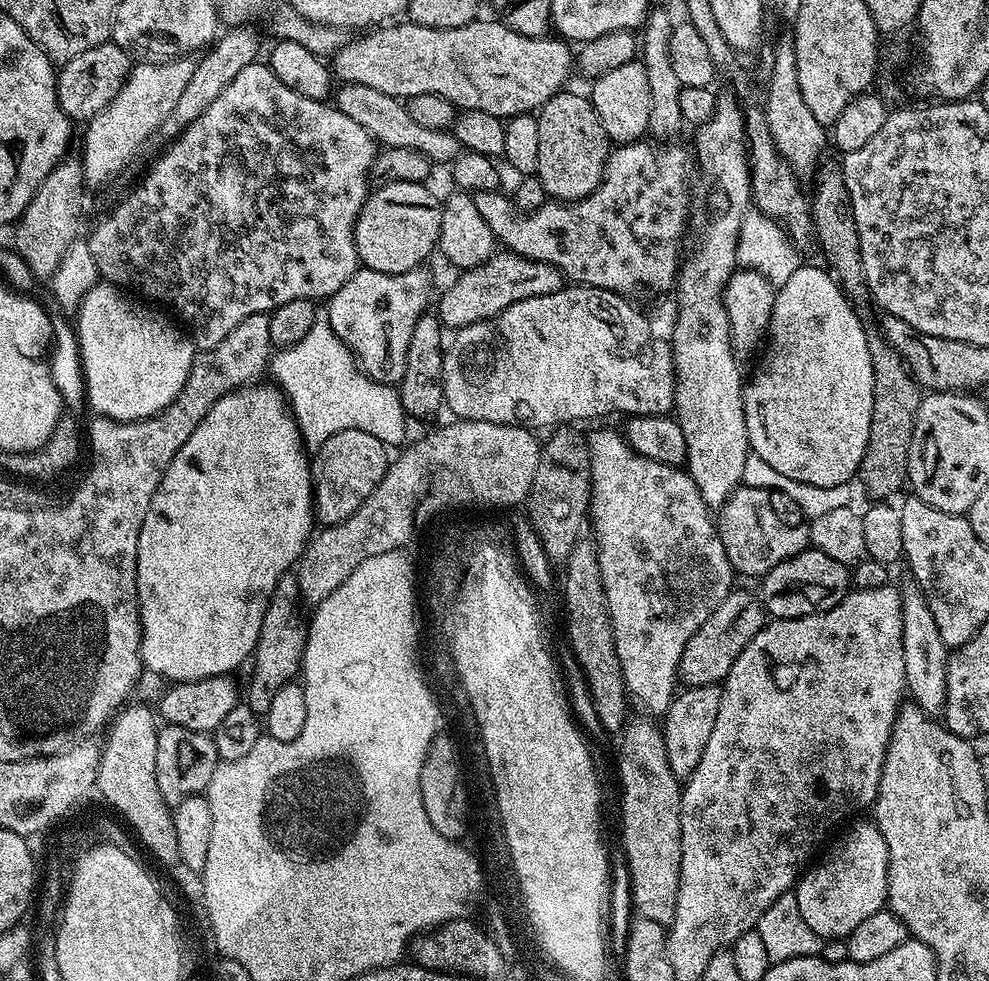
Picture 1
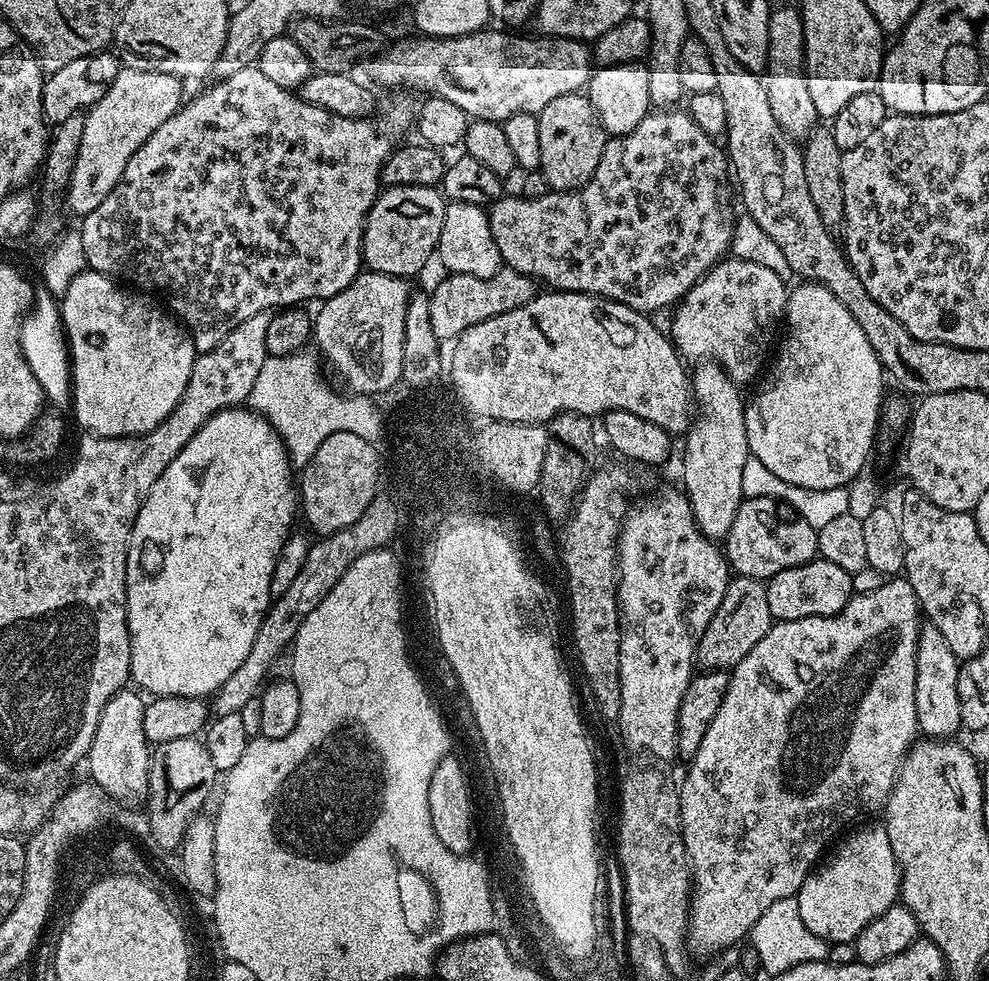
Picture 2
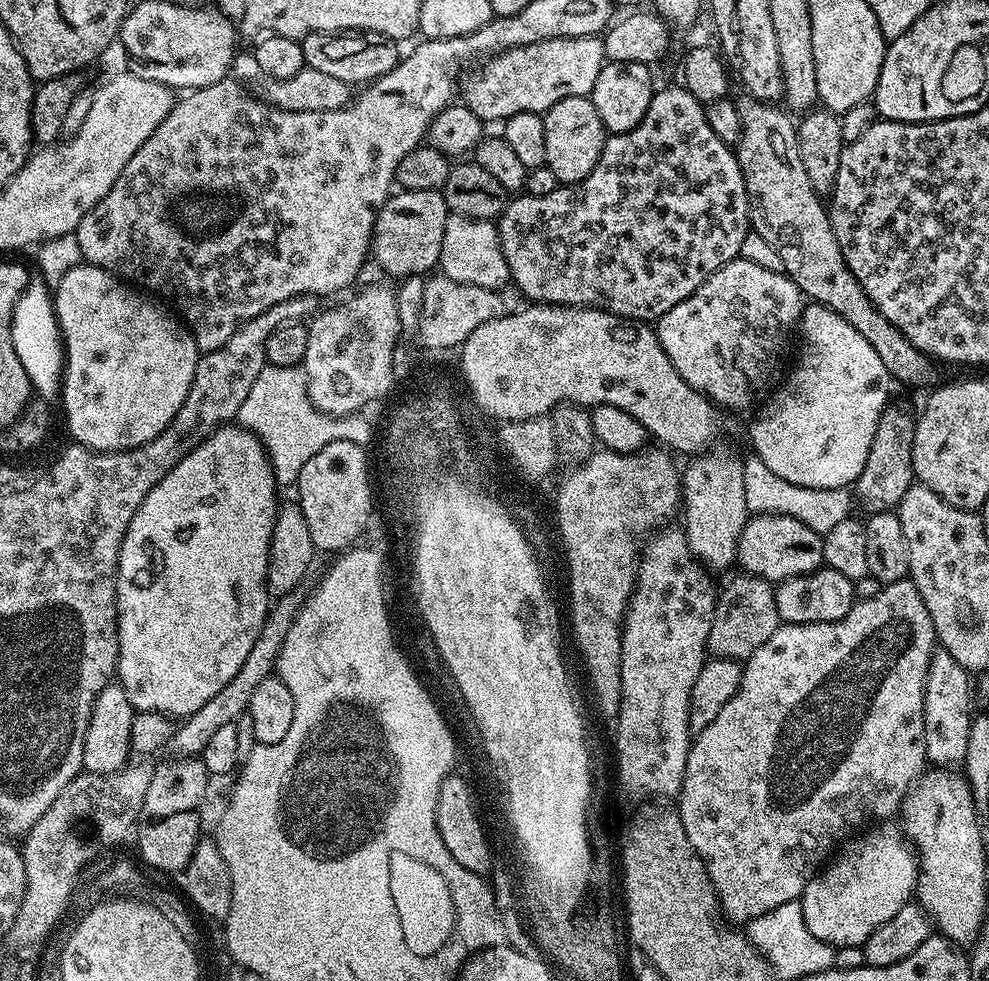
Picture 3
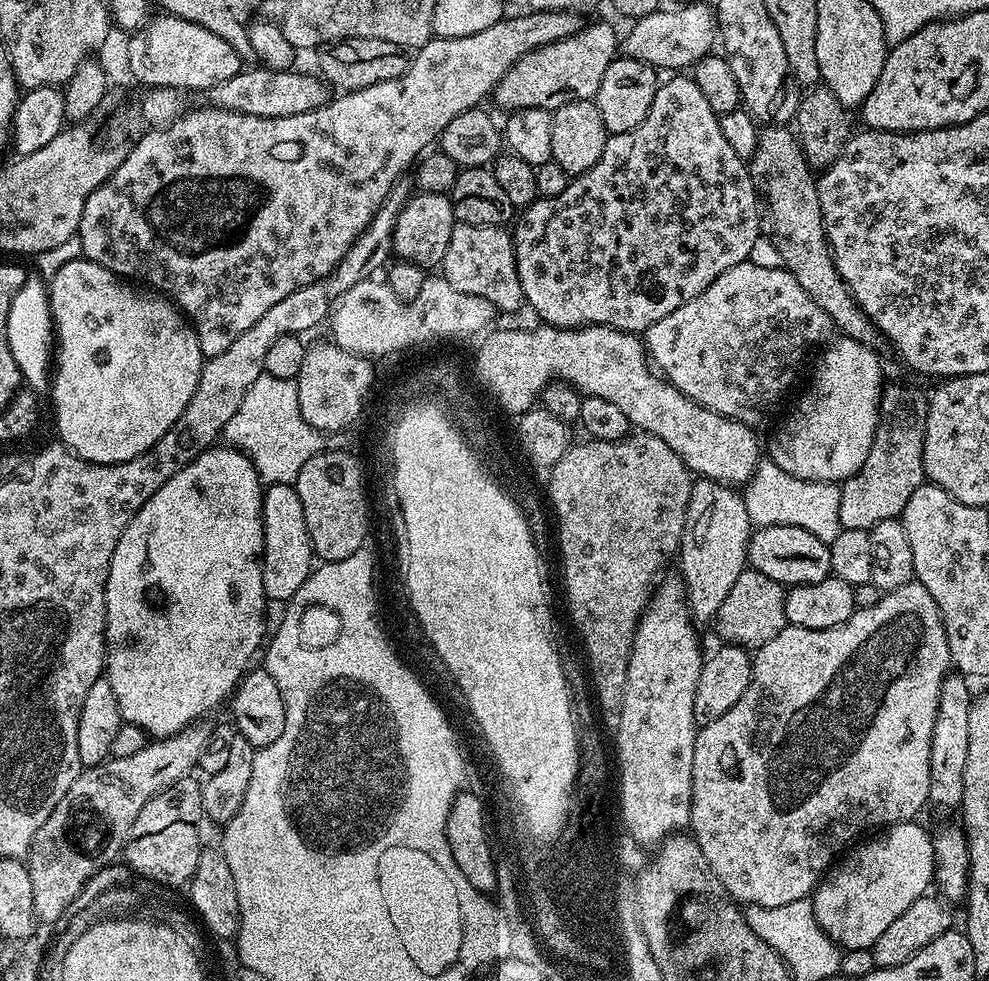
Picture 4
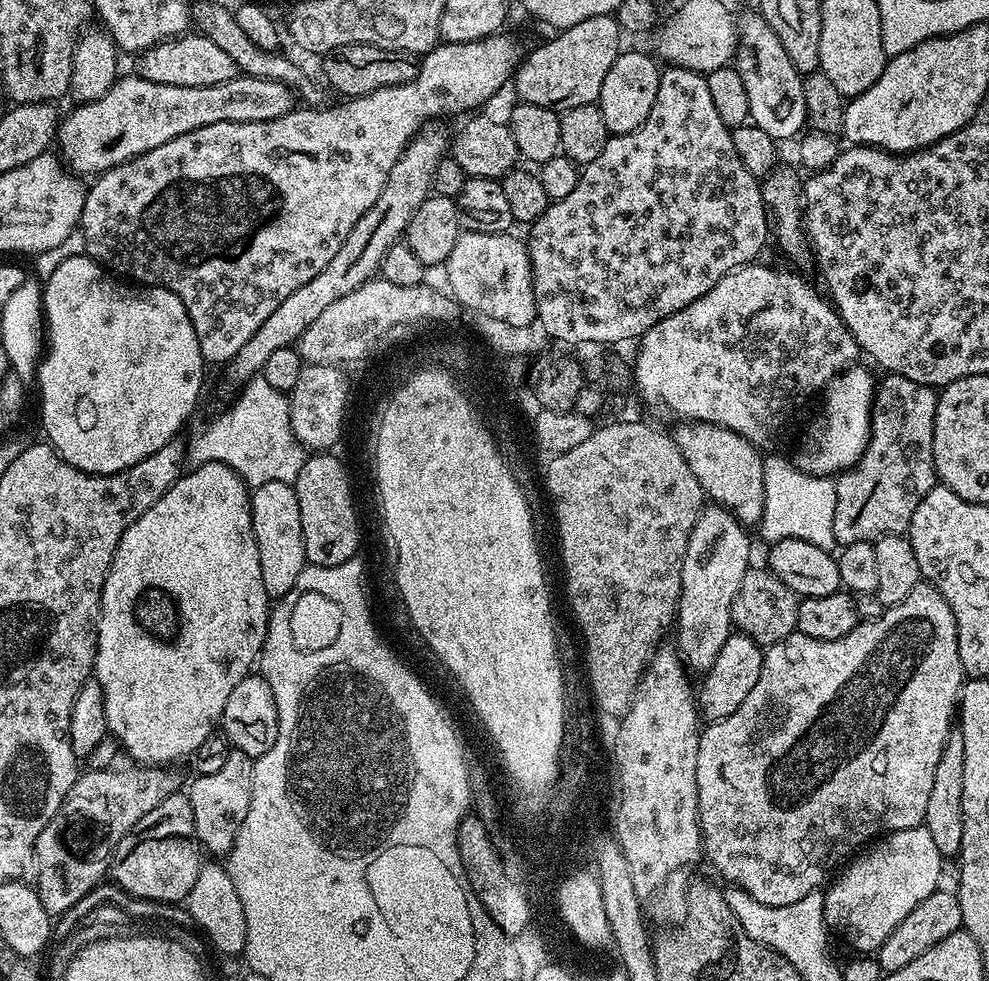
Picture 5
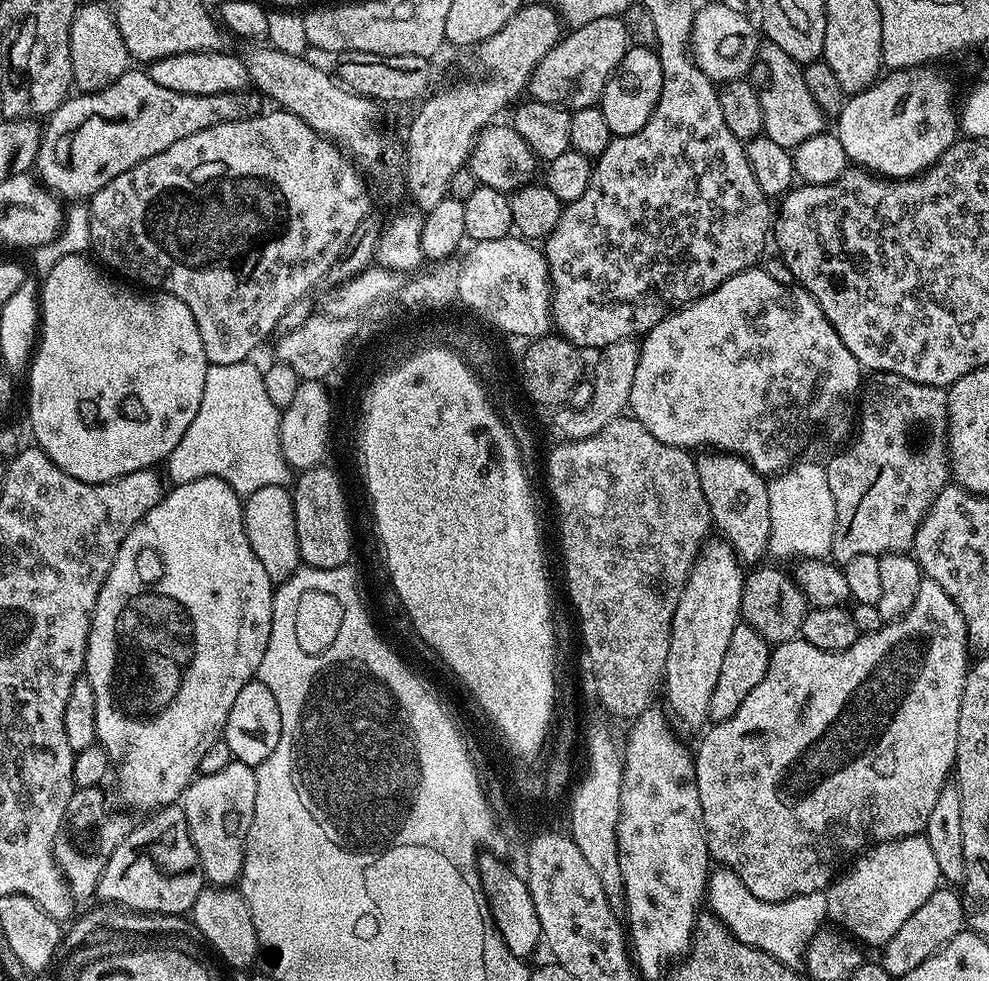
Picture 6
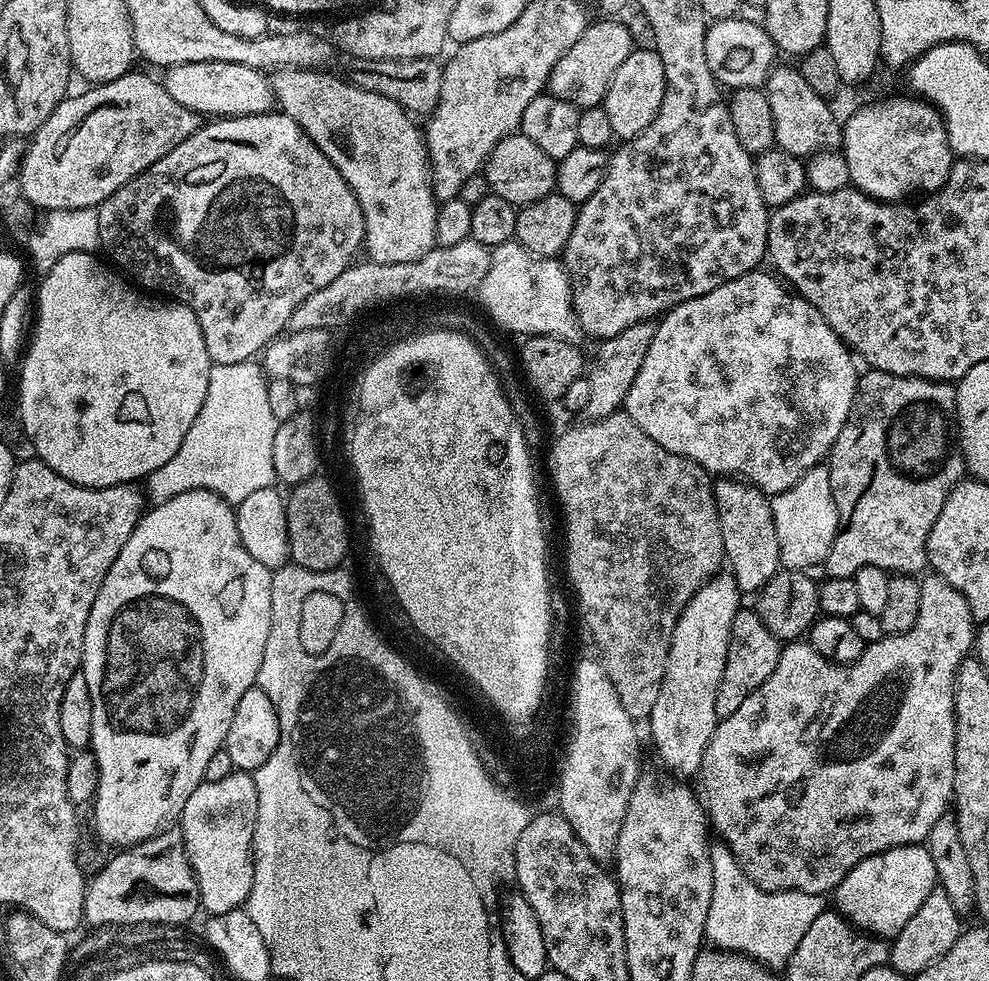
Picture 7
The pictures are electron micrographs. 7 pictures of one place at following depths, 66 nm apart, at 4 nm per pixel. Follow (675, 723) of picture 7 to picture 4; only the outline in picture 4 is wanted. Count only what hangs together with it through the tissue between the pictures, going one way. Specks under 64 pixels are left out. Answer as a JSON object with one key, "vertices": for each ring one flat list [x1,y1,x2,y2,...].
{"vertices":[[700,478,693,483,686,510,684,533,680,539,678,572,684,582,688,607,692,609,693,617,697,621,711,621,722,606,722,602,726,602,726,594,730,594,730,586,738,582,738,574,742,574,748,564,748,541,752,539,753,531,754,525,750,522,750,514,746,514,746,502,735,487,725,486,711,478]]}

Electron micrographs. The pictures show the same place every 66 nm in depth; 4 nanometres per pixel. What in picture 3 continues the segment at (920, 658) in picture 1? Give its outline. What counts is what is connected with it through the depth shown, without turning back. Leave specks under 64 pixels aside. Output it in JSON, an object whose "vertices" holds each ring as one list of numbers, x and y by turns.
{"vertices":[[943,650,933,652,926,674,924,691,924,750,929,765,945,770,963,765,966,758,966,742,970,738,972,712,972,684,970,674,950,654]]}

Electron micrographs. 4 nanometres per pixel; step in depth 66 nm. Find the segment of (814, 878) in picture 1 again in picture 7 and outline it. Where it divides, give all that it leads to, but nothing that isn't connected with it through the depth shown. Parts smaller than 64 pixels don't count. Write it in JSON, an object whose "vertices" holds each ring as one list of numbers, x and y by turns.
{"vertices":[[924,844,898,846,858,862,858,866,854,866,854,870,850,870,836,887,834,908,860,931,891,938,910,922,910,917,922,902,926,902,937,884,934,858,930,858]]}

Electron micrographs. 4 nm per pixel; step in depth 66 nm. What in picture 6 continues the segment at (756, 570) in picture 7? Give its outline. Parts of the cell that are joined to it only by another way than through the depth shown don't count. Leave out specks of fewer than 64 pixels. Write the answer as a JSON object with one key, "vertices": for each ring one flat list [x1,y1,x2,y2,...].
{"vertices":[[708,450,697,455,695,462,698,478,702,482,702,494,708,503,715,531,723,534,736,549,741,565,759,565,763,561,760,559,765,559,770,542,768,480,758,470,754,470,750,462,730,452]]}

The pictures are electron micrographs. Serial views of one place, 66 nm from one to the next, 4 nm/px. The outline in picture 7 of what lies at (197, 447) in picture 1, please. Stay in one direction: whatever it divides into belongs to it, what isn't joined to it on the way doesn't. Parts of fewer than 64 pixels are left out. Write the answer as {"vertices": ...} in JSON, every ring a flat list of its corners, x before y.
{"vertices":[[201,488,186,490,182,494,170,498,164,504,149,507,144,515,140,517,140,521,137,522,130,534,130,538,126,538,126,546,122,546,122,554,118,554,118,558,114,558,114,566,110,566,110,570,102,582,102,590,98,590,98,598,94,598,94,606,90,606,90,618,86,622,86,638,84,639,82,671,86,678,86,683,90,686,90,706,92,707,90,710,90,734,92,735,90,751,93,758,97,760,98,768,97,790,96,795,90,801,90,809,92,808,92,824,96,827,96,832,100,835,102,843,109,844,112,850,127,850,134,844,140,844,144,840,149,840,152,836,157,836,165,828,173,827,179,821,180,816,183,814,183,807,186,806,187,798,199,784,205,781,206,765,209,764,210,757,218,754,224,747,224,739,230,730,230,718,234,718,234,706,238,706,238,702,241,700,242,694,246,694,246,690,257,687,256,679,258,678,258,670,262,666,262,654,266,654,266,638,270,638,271,613,272,572,266,566,262,566,262,562,254,562,254,558,250,558,250,554,246,551,246,546,242,546,242,538,238,538,238,526,236,525,236,514,233,505,226,503,221,496]]}

